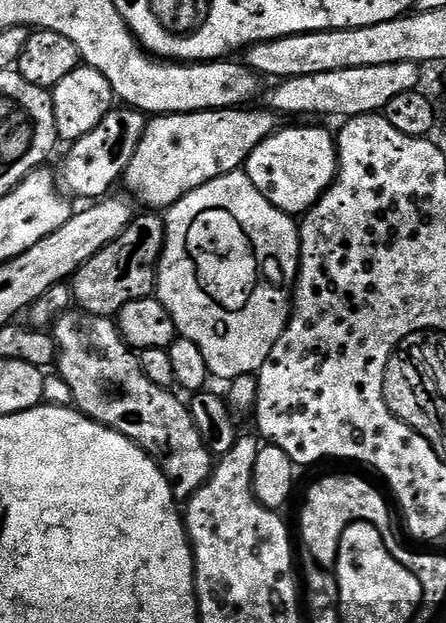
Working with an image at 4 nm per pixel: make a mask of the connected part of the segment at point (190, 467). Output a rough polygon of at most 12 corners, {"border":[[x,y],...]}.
{"border":[[119,325],[51,327],[75,409],[163,469],[187,500],[214,465],[187,405],[142,372]]}

